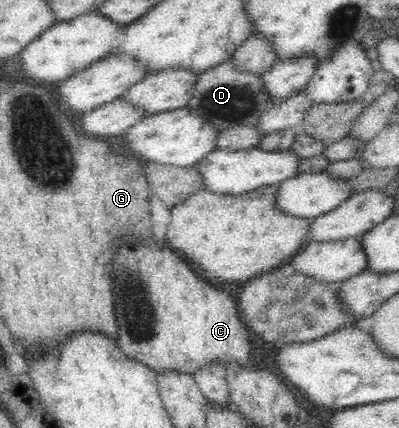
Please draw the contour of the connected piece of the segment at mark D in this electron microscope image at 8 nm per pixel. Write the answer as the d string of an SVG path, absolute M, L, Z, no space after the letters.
M225 60L198 74L194 92L186 108L191 114L206 119L206 123L214 125L214 128L220 131L240 125L256 124L260 115L267 112L271 104L259 74L238 71L234 69L232 61Z

